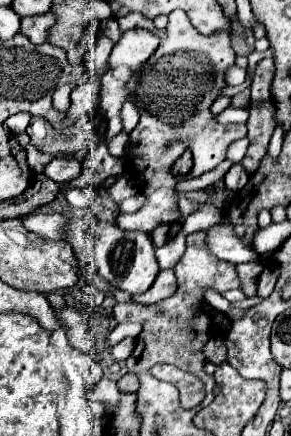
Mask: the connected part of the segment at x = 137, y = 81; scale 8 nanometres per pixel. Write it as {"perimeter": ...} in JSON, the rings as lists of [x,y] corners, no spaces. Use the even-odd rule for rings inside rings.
{"perimeter":[[[169,16],[167,38],[159,44],[159,48],[155,50],[153,58],[149,58],[149,62],[141,70],[137,70],[133,74],[133,78],[129,80],[129,84],[127,84],[127,92],[129,92],[133,104],[141,112],[139,124],[129,134],[131,136],[129,154],[131,156],[149,158],[147,160],[149,164],[145,168],[141,168],[137,164],[137,166],[131,166],[129,172],[133,172],[135,178],[139,178],[139,186],[143,186],[143,192],[147,194],[147,202],[135,214],[121,214],[119,212],[117,218],[115,218],[117,228],[121,228],[121,230],[143,230],[143,232],[151,232],[159,224],[177,222],[179,220],[179,212],[173,210],[173,194],[175,194],[173,186],[179,180],[193,178],[193,176],[201,176],[201,174],[213,170],[217,164],[221,164],[225,160],[225,154],[227,154],[229,144],[247,136],[247,126],[245,124],[219,124],[219,122],[213,120],[213,114],[209,112],[211,102],[219,96],[221,88],[225,86],[223,72],[233,62],[235,62],[235,52],[231,48],[231,34],[227,30],[221,30],[221,34],[203,36],[201,32],[197,32],[191,26],[191,22],[189,22],[187,16],[181,16],[181,18],[179,16]],[[185,148],[189,148],[193,152],[193,168],[191,168],[189,174],[179,176],[179,174],[173,174],[173,164],[175,164],[177,158],[181,158],[181,154],[183,154]]]}

